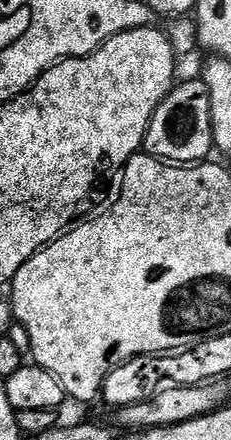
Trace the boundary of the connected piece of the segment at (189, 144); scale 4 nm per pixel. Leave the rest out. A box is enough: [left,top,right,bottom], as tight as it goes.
[143,82,213,165]

